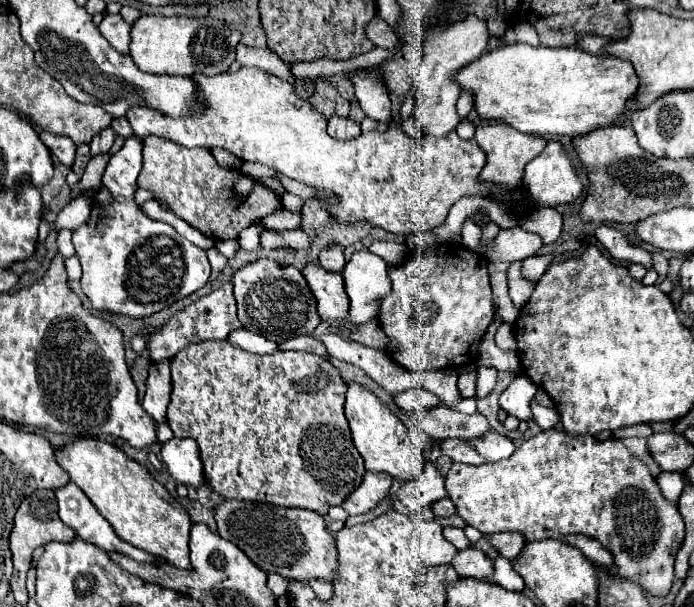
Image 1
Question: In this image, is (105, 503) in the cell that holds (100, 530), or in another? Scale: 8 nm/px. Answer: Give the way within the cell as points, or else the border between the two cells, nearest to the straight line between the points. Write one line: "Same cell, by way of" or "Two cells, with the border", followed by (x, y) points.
Two cells, with the border (70, 481), (81, 488), (87, 495), (87, 498), (91, 500), (93, 506), (97, 508), (99, 514), (111, 524), (111, 528), (121, 540), (150, 553)

